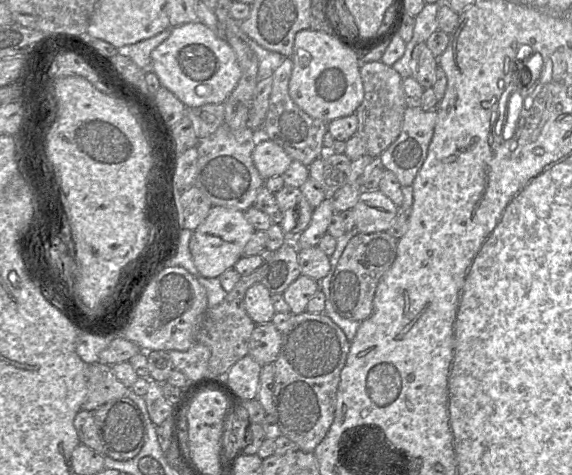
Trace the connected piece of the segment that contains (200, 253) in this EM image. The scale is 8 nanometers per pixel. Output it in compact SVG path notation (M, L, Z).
M212 206L205 220L193 231L189 243L192 260L199 274L205 278L215 278L234 268L254 231L256 230L246 219L244 211Z

